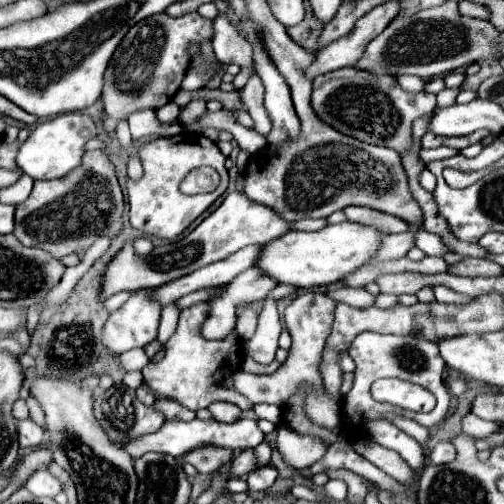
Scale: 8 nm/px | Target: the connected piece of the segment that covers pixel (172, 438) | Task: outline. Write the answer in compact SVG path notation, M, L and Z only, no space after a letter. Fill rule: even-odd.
M192 420L192 422L166 422L156 434L142 436L140 440L134 440L124 448L132 458L140 458L146 452L162 452L170 454L174 458L180 458L196 448L204 446L220 446L220 448L230 448L230 450L244 450L244 448L256 448L265 434L258 428L256 420L238 420L234 424L218 422L218 420Z

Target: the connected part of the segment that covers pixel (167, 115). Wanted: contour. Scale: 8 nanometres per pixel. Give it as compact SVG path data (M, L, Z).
M168 102L166 106L162 106L162 108L156 110L156 118L158 118L162 124L174 122L174 120L178 118L178 114L180 114L180 106L174 104L174 102Z

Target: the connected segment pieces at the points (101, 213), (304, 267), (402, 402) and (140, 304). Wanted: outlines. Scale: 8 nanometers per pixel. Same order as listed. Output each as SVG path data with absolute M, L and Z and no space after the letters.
M88 150L80 168L58 180L36 180L32 194L16 206L14 234L24 246L44 248L56 258L68 256L78 248L90 248L96 236L116 236L122 230L124 196L116 168L106 150Z
M356 222L328 224L316 232L288 232L264 246L264 252L258 258L258 268L276 278L280 284L294 284L300 288L328 286L332 282L344 280L356 268L364 266L382 244L386 234L378 228L368 228Z
M378 380L372 386L372 398L416 412L430 412L434 408L434 396L426 388L402 380Z
M150 288L134 292L120 310L110 314L104 326L104 346L116 356L132 348L144 348L158 334L160 312L162 306L152 300Z

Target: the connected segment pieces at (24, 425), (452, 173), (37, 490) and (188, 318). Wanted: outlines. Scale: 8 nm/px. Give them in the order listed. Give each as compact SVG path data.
M30 418L16 420L18 424L18 442L20 448L36 448L44 440L44 430Z
M446 168L446 170L444 170L444 180L446 180L452 188L466 188L466 186L474 184L476 180L484 178L486 174L488 174L486 170L472 172L472 174L464 174L464 172L458 172L458 170L452 170L452 168Z
M40 468L40 472L32 472L32 476L28 478L28 484L24 484L34 496L48 496L54 498L62 486L58 482L58 478L54 478L48 468Z
M208 302L194 304L180 312L178 328L164 344L164 358L158 362L150 362L142 370L144 382L152 392L178 400L190 410L208 408L212 402L220 402L220 400L232 402L242 410L252 410L254 404L234 388L234 374L240 370L244 358L238 332L232 330L224 340L206 340L204 336L200 336L200 326L208 316L210 316Z

